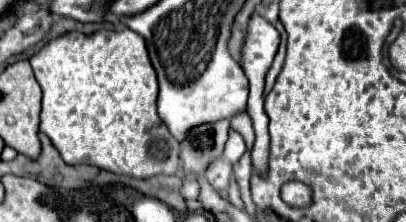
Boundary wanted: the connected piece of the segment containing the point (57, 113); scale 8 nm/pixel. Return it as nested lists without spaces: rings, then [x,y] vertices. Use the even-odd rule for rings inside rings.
[[[100,29],[92,35],[78,31],[66,33],[50,41],[40,53],[30,59],[34,77],[42,87],[40,131],[50,137],[68,165],[94,165],[98,169],[128,175],[136,179],[150,179],[156,175],[176,175],[180,167],[178,141],[168,131],[166,123],[156,113],[158,79],[150,63],[144,39],[132,29]]]

